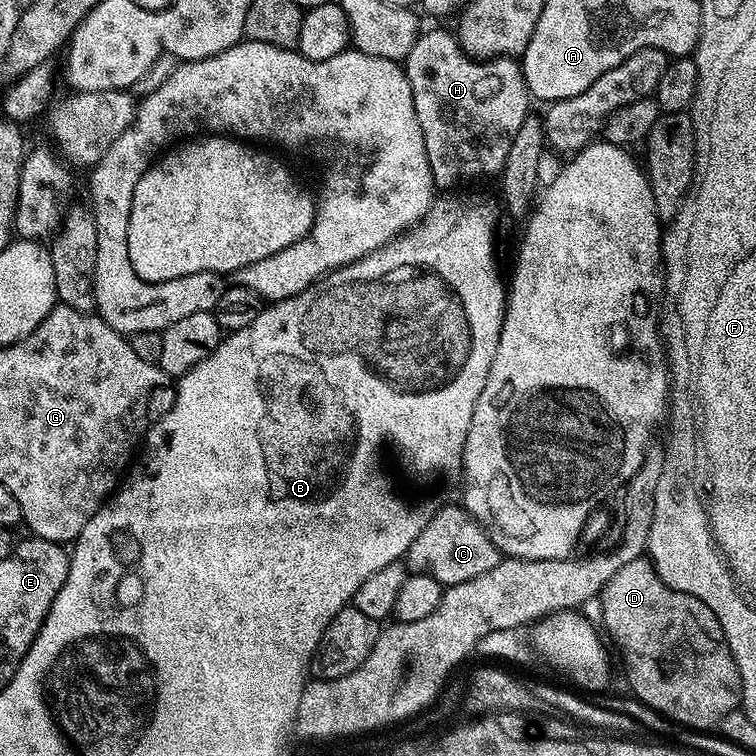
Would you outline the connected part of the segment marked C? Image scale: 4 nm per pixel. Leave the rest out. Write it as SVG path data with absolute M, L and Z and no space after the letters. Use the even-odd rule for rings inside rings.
M449 502L436 511L426 526L422 526L422 532L410 546L406 563L413 573L433 576L438 583L451 586L470 578L478 578L478 574L486 574L486 570L494 570L501 559L502 553L485 525L471 516L467 508Z

